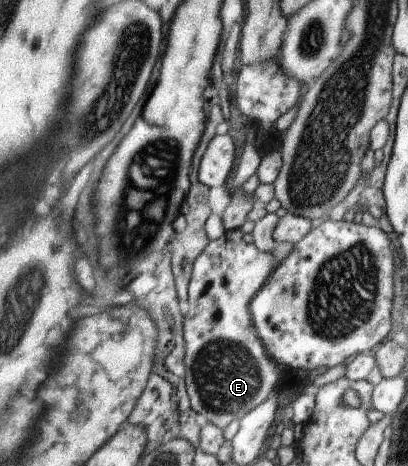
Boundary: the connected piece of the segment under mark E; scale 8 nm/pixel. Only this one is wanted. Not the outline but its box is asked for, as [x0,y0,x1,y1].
[186,229,284,429]

